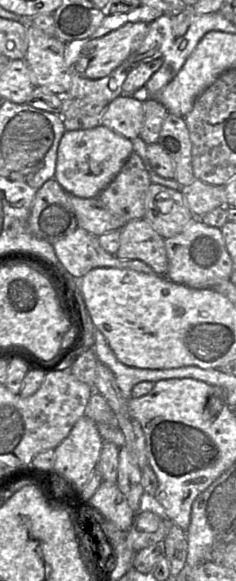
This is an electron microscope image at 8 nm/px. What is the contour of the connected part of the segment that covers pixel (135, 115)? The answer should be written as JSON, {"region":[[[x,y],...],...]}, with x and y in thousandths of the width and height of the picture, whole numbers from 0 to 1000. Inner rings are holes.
{"region":[[[504,165],[453,181],[424,203],[441,217],[530,238],[593,236],[610,210],[606,174]]]}

